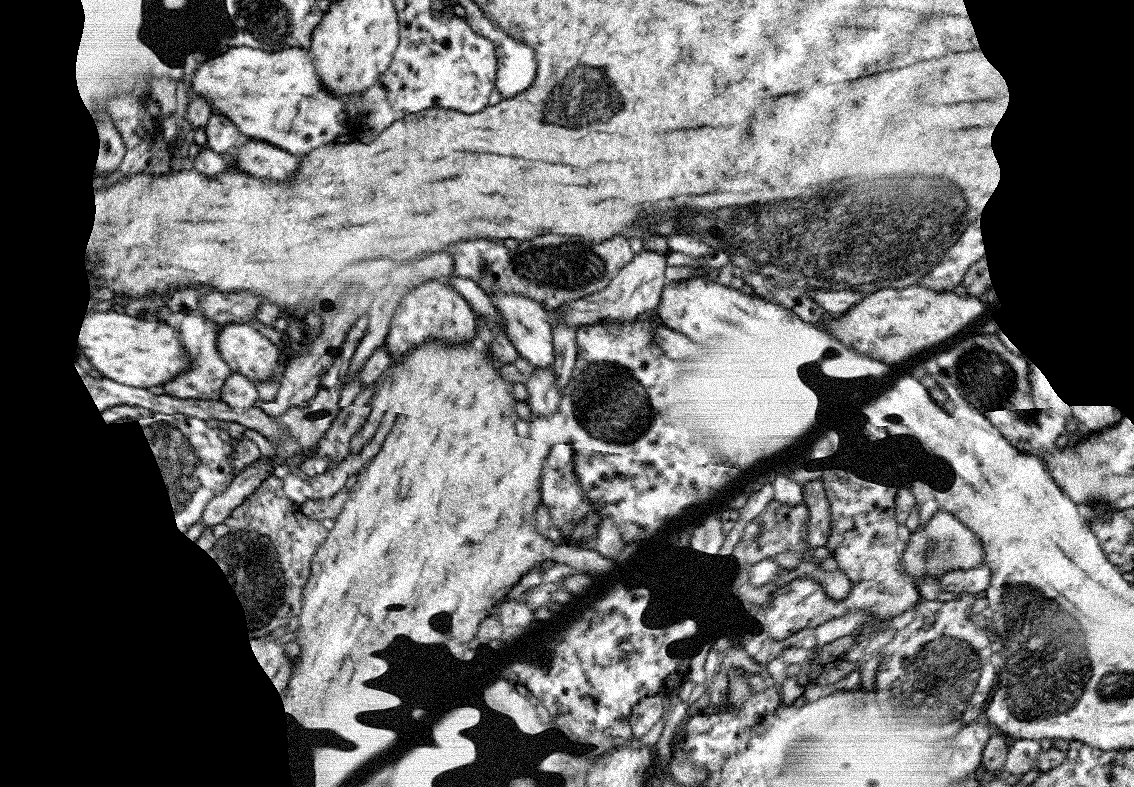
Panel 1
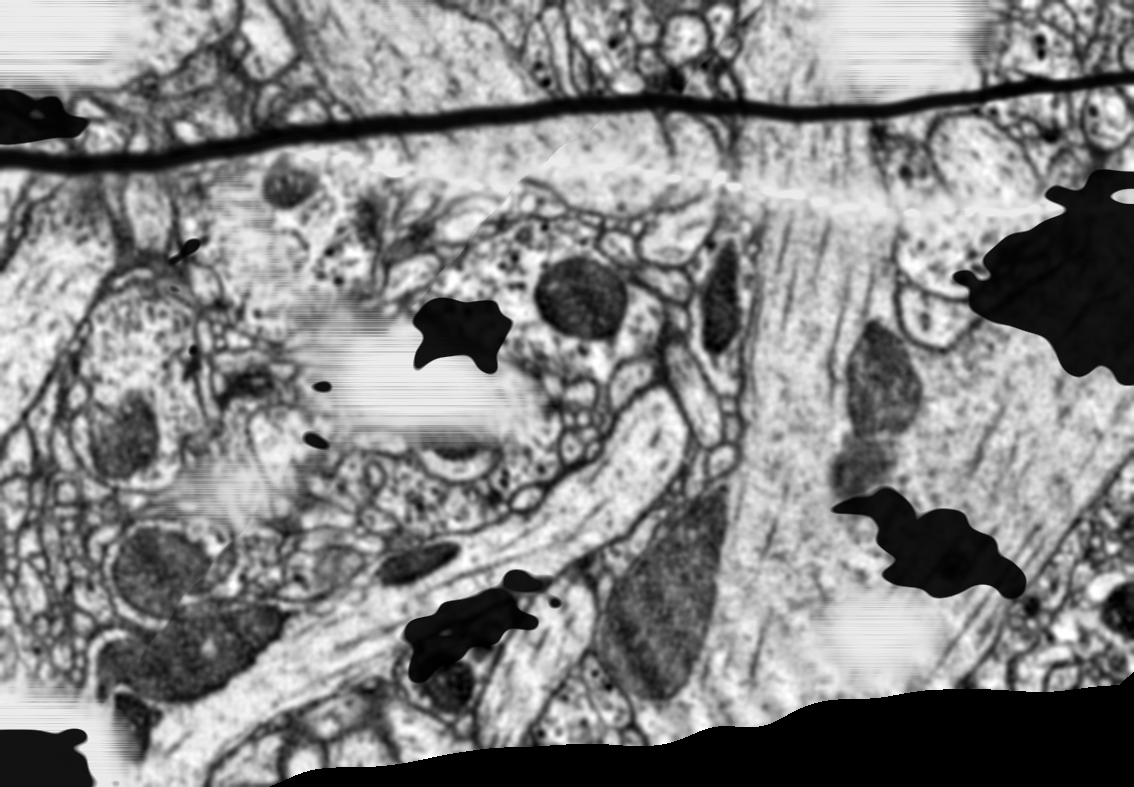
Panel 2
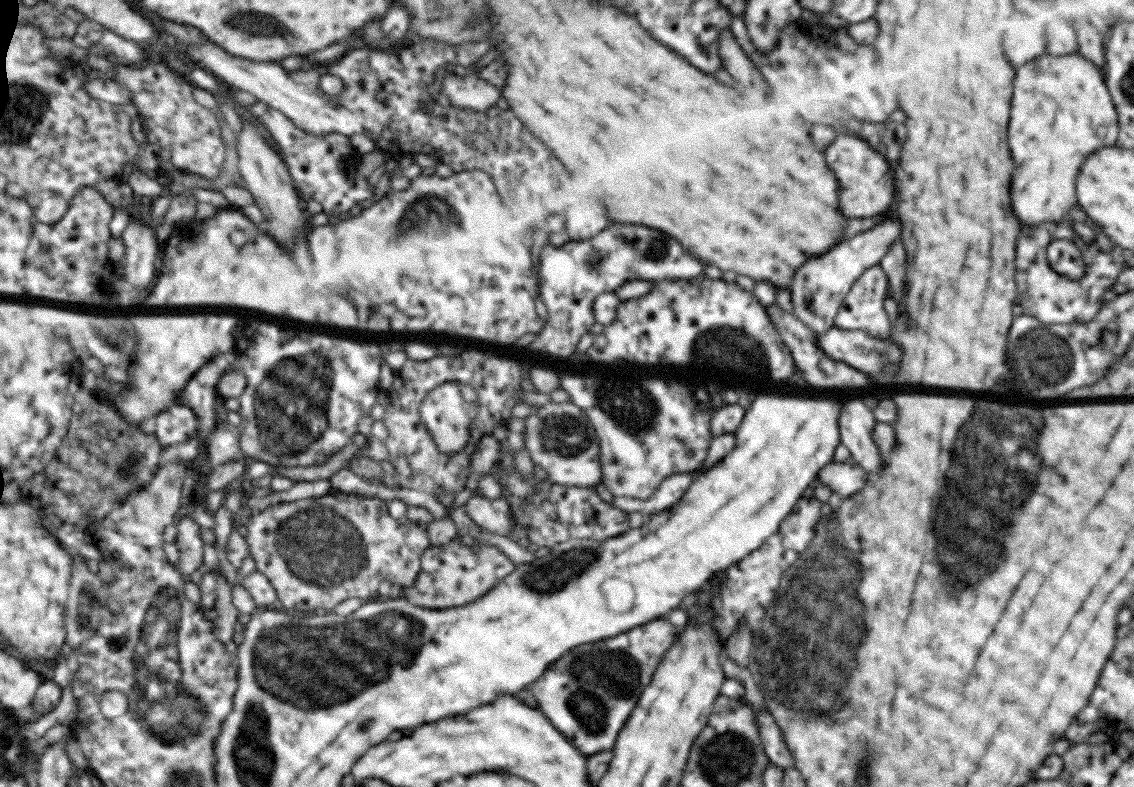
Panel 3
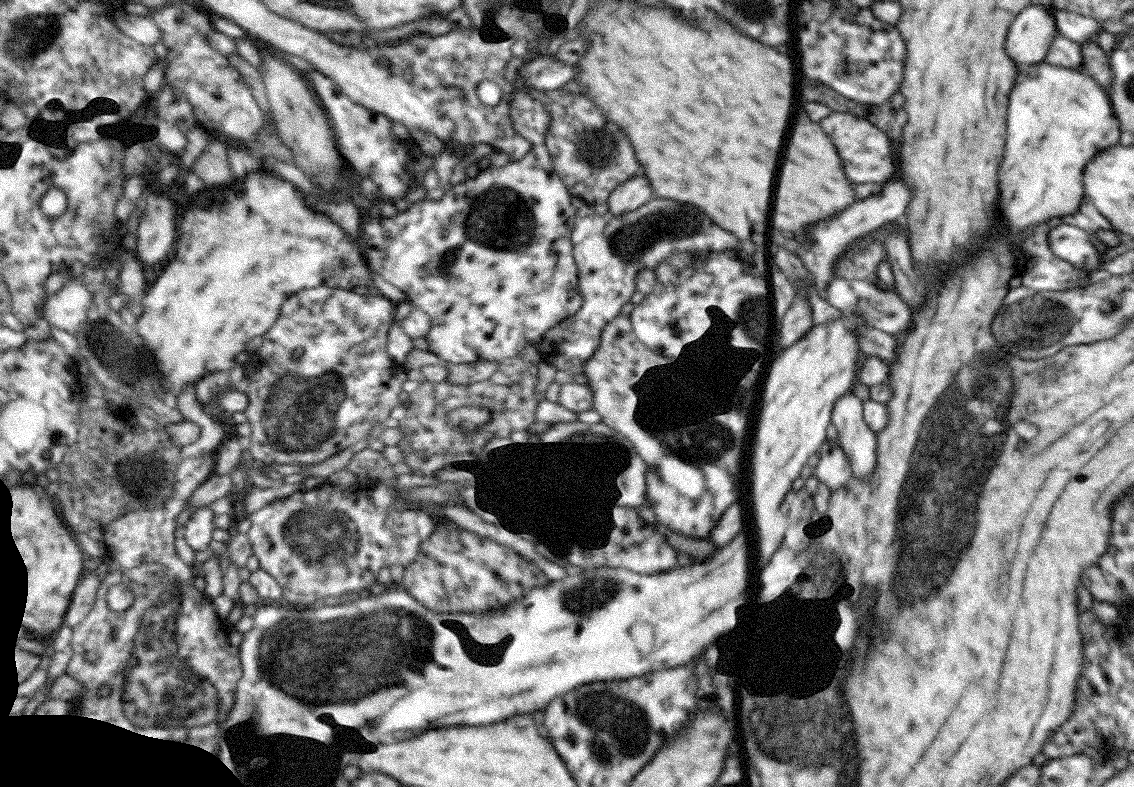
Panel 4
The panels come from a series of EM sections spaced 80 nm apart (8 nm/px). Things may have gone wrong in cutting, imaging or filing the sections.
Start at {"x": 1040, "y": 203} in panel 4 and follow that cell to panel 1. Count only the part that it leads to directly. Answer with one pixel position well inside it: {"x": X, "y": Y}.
{"x": 281, "y": 98}

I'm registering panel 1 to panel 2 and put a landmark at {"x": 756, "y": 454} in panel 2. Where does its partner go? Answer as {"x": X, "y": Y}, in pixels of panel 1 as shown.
{"x": 666, "y": 201}

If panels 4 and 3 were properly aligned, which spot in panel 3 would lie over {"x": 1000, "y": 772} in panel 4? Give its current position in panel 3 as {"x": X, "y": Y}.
{"x": 1016, "y": 760}

